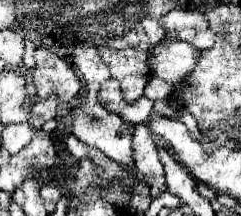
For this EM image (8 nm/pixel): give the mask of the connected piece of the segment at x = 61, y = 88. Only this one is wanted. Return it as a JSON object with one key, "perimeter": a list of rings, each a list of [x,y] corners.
{"perimeter":[[[37,47],[35,61],[37,61],[37,65],[31,71],[31,75],[45,75],[39,81],[33,79],[31,75],[27,77],[37,89],[37,99],[57,95],[61,101],[69,103],[79,95],[81,83],[79,83],[77,75],[73,73],[73,69],[63,59],[59,59],[55,53],[51,53],[43,47]]]}

